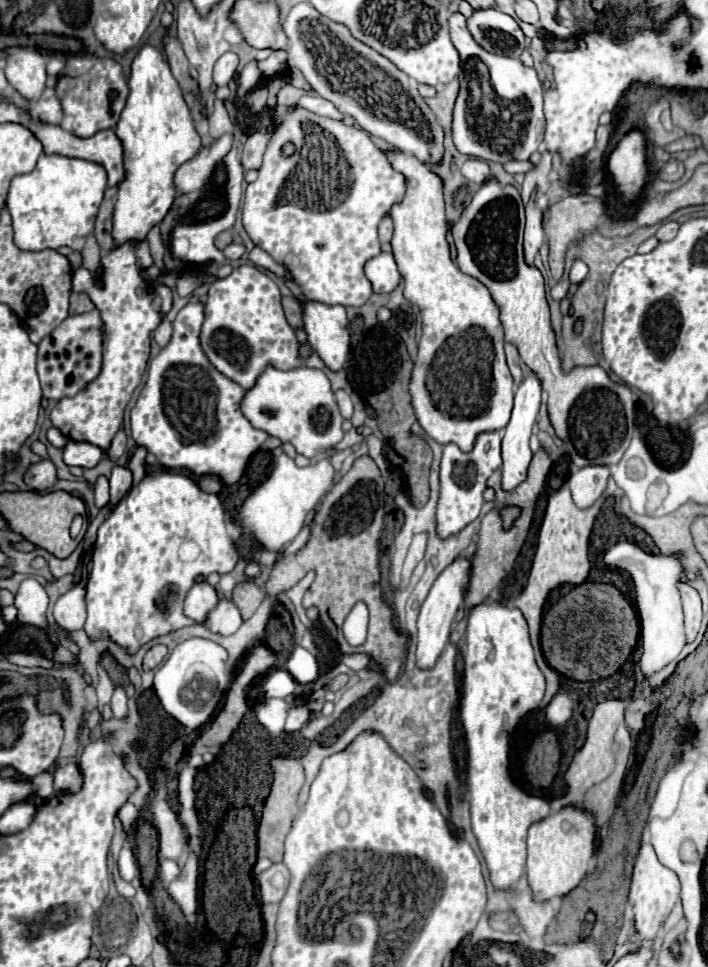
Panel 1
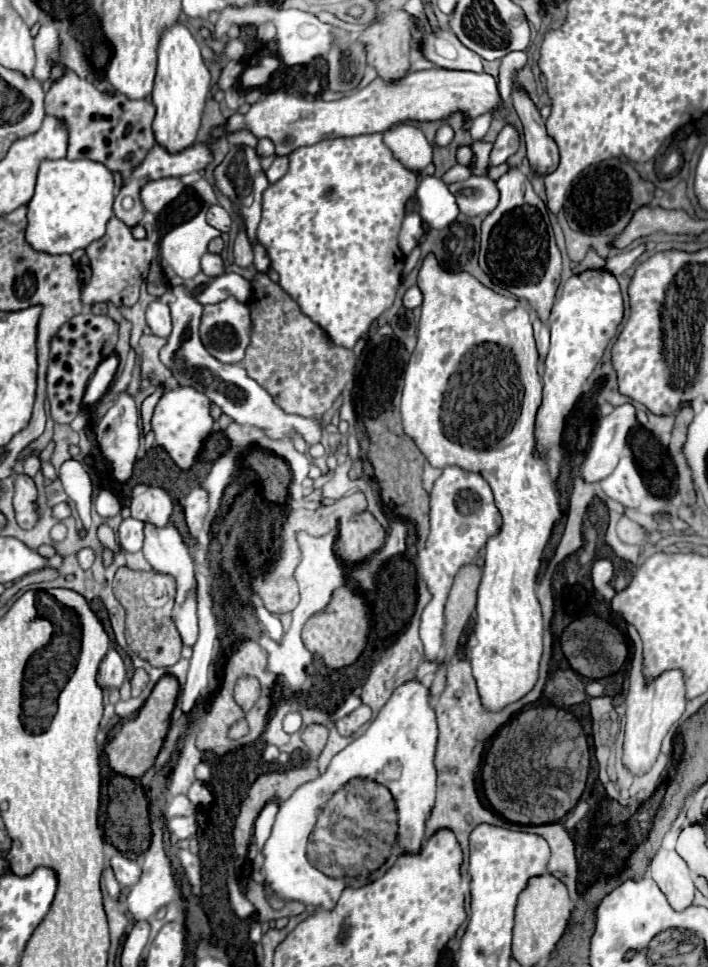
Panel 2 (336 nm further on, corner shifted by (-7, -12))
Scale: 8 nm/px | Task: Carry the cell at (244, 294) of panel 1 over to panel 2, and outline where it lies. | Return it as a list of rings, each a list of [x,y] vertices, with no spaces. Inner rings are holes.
[[[233,296],[223,302],[203,306],[203,316],[201,316],[201,326],[199,326],[201,342],[207,348],[207,352],[213,358],[217,358],[219,362],[237,364],[243,360],[245,350],[249,346],[249,330],[251,330],[249,308],[247,308],[247,304],[237,302]]]

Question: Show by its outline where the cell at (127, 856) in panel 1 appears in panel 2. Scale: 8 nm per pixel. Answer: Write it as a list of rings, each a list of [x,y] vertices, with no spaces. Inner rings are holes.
[[[119,852],[109,858],[109,866],[121,886],[133,886],[139,880],[139,874],[141,874],[139,864]]]

